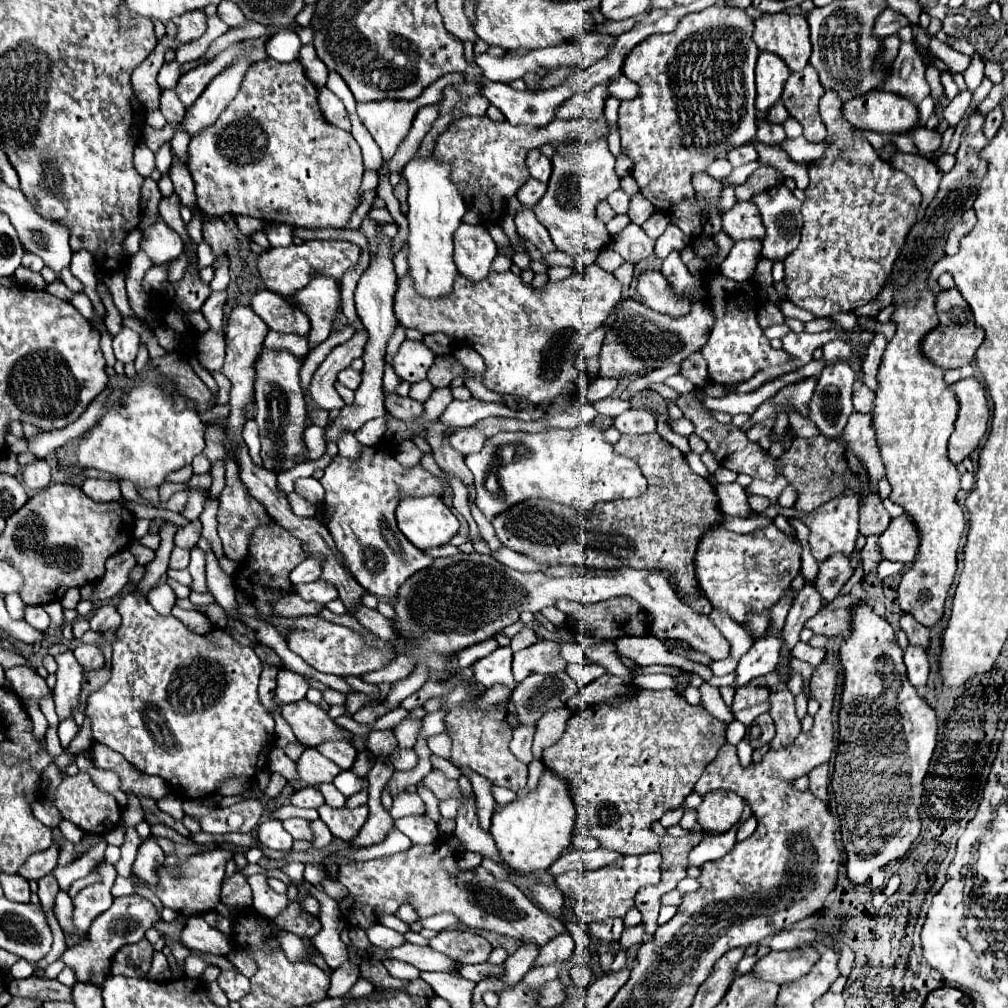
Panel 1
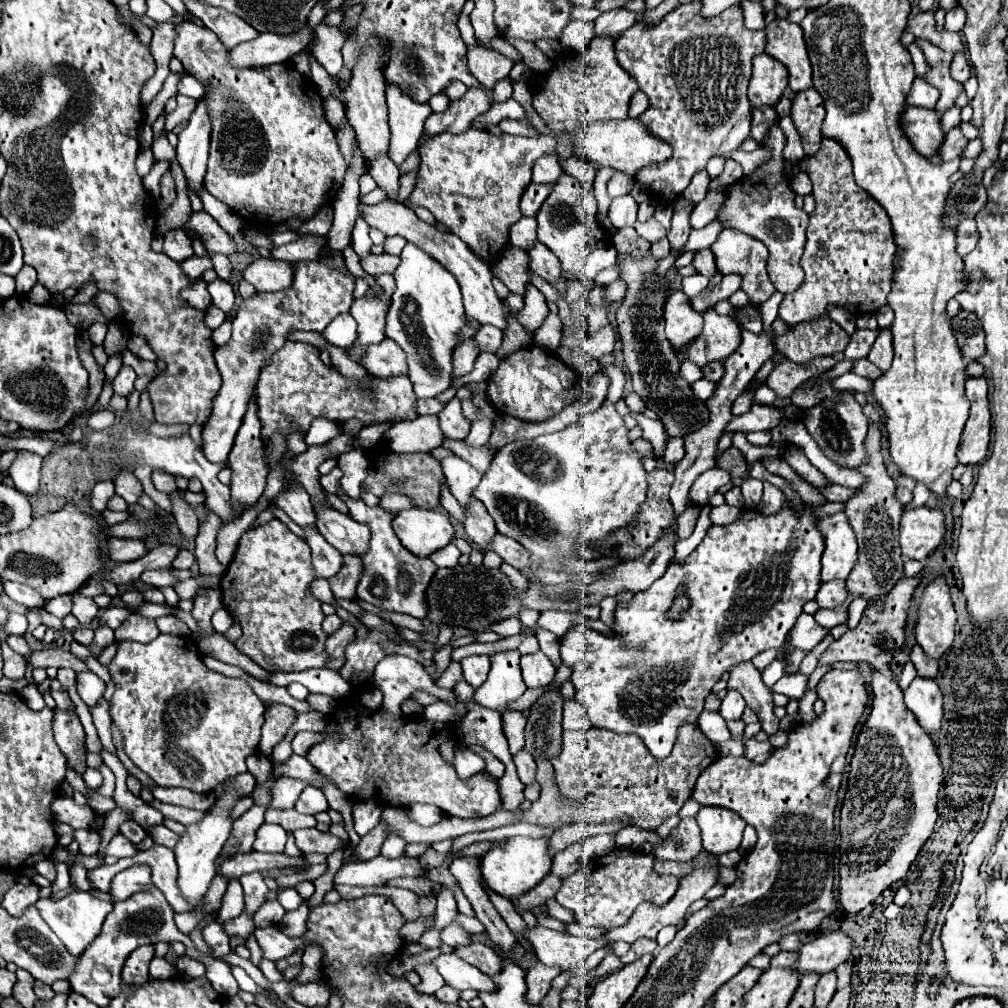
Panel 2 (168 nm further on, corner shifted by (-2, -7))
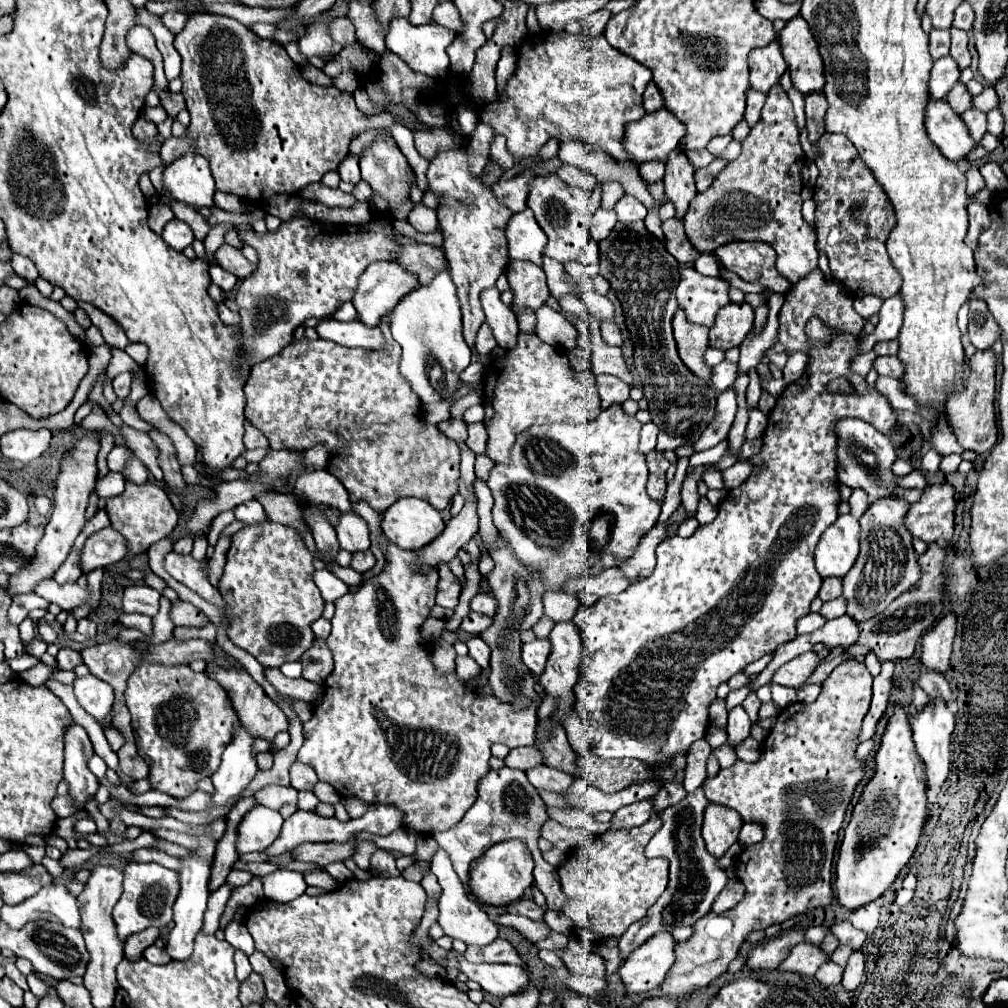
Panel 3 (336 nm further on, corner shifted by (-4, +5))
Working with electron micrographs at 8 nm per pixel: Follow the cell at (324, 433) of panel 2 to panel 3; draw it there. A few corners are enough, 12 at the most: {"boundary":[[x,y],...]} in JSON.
{"boundary":[[307,449],[303,459],[313,469],[325,469],[327,449]]}

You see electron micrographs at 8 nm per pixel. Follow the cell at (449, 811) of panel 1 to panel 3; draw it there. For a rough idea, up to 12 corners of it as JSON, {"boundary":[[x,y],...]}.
{"boundary":[[443,849],[431,873],[443,889],[443,933],[465,945],[485,947],[497,925],[465,895]]}

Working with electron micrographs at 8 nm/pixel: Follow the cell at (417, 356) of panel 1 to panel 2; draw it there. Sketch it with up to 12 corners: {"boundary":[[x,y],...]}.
{"boundary":[[391,339],[361,365],[375,377],[407,375],[407,353]]}

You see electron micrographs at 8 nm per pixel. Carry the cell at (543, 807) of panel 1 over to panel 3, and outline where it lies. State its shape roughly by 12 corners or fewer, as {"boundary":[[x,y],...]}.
{"boundary":[[517,839],[471,865],[469,891],[507,907],[533,883],[533,857]]}

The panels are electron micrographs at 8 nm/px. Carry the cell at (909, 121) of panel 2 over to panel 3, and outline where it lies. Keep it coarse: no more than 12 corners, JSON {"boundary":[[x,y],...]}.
{"boundary":[[929,101],[925,127],[949,161],[977,147],[945,101]]}

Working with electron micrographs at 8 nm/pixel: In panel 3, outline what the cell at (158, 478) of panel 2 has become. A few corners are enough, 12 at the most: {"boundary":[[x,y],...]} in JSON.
{"boundary":[[121,427],[125,445],[143,461],[157,481],[157,449],[147,433]]}

